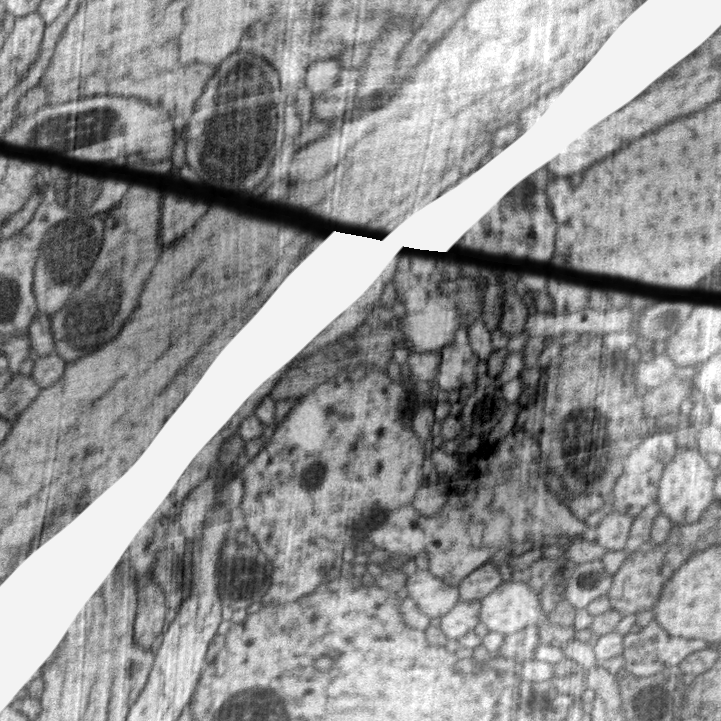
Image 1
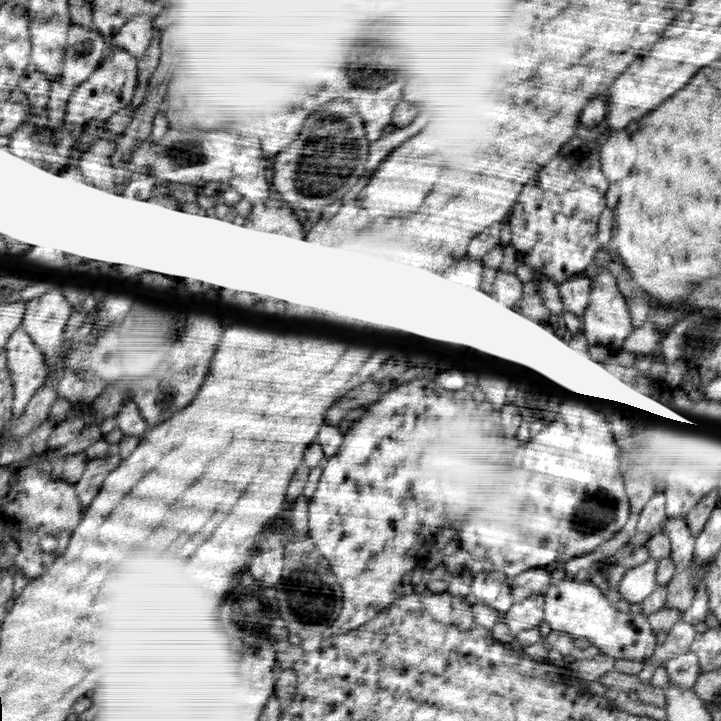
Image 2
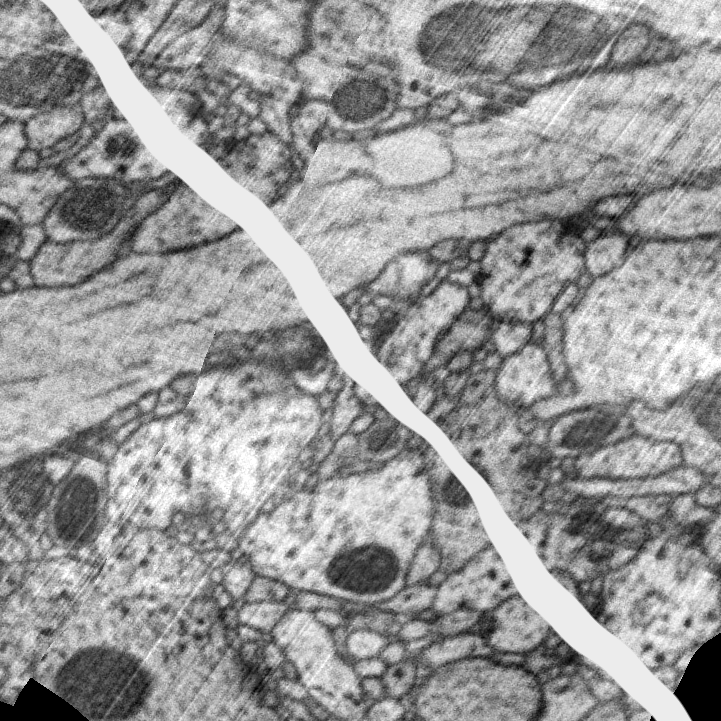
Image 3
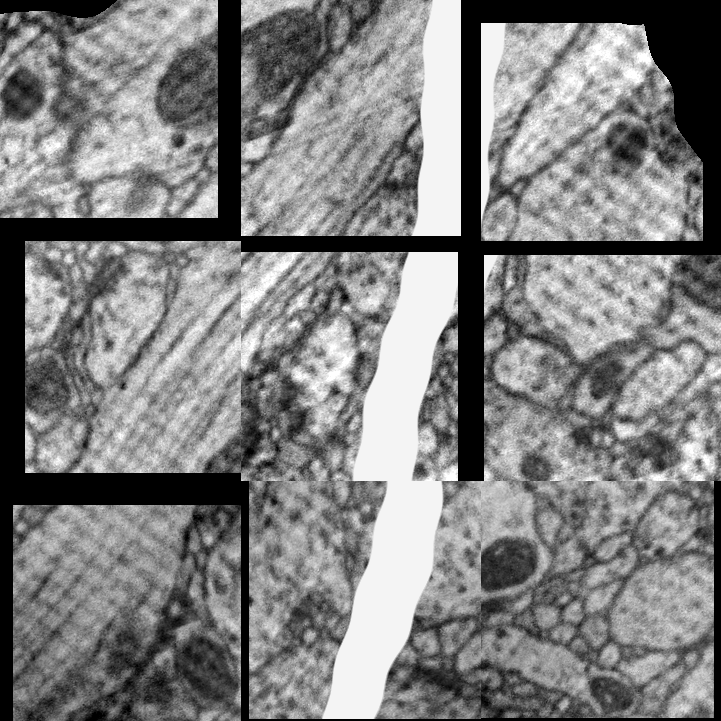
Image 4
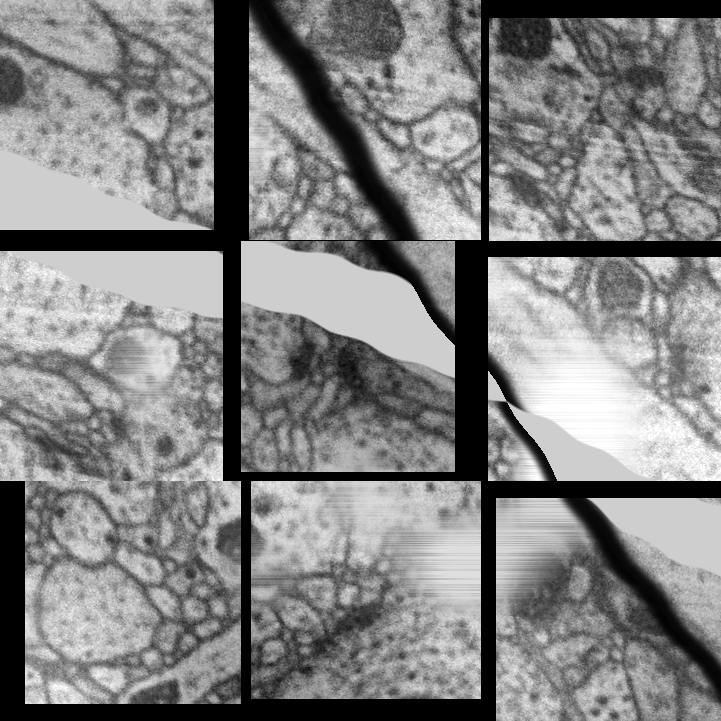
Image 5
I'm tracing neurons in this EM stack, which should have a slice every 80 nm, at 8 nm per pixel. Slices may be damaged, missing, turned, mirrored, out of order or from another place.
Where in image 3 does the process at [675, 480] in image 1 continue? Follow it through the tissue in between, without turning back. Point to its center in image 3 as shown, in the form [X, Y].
[520, 625]

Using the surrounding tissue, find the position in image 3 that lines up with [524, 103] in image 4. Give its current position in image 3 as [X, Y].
[702, 167]

